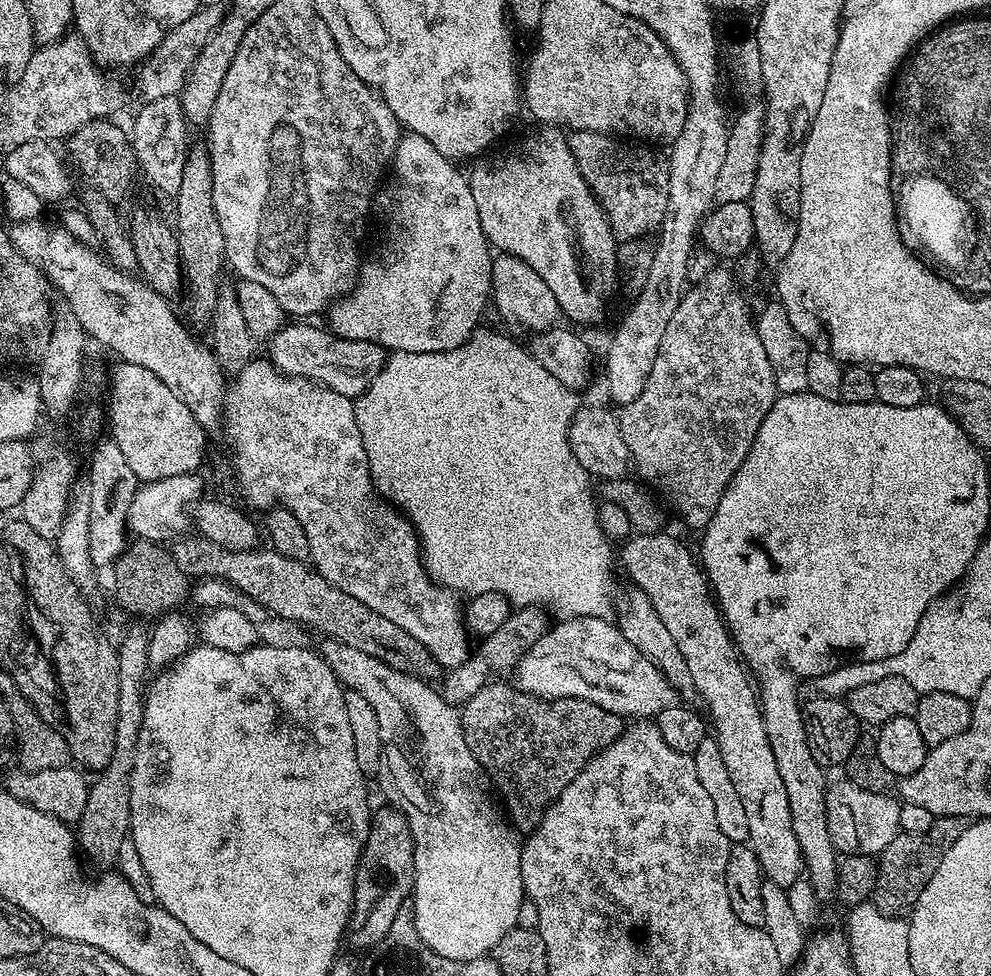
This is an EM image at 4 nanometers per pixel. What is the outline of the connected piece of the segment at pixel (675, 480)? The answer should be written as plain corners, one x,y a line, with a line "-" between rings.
727,267
716,268
708,272
700,281
693,283
685,291
682,302
678,302
678,310
674,310
674,318
670,318
670,326
666,326
666,334
662,334
662,346
658,346
658,358
654,358
654,366
650,366
650,374
646,378
646,386
642,386
642,392
634,402
623,405
619,409
618,419
620,433
626,442
626,450
630,457
631,467
637,472
639,479
658,494
669,509
673,508
686,523
692,528
703,530
708,527
710,518
714,518
714,510
718,510
718,502
726,490
726,486
734,478
738,466
750,454
750,446
754,446
754,438
758,434
758,426
770,414
770,406
774,406
778,395
776,390
776,375
770,366
770,358
766,358
766,349
762,347
762,338
758,338
755,323
748,320
748,304
744,301
741,289
734,281
731,271

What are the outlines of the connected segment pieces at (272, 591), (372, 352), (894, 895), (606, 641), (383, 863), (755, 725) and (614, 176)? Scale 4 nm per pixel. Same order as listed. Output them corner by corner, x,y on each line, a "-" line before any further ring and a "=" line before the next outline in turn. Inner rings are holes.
185,534
171,541
170,551
189,577
223,580
231,584
241,597
248,599
249,596
254,603
269,608
274,615
321,632
321,637
354,646
354,650
362,650
362,654
370,654
408,676
429,682
441,679
439,662
426,646
422,646
422,642
418,642
418,638
410,638
406,630
394,626
394,622
374,614
370,606
362,606
358,598
350,598
350,594
326,582
311,563
286,558
271,546
257,546
250,552
231,552
199,534
=
316,322
285,323
284,327
275,332
274,335
272,335
272,339
267,341
267,359
279,372
283,372
285,376
301,376
307,380
325,384
330,390
334,390
338,394
349,398
361,396
370,386
370,382
374,382
374,378
376,378
382,370
386,359
385,348
374,342
347,340
341,336
335,336
335,334
328,331
327,327
320,325
319,328
318,325
312,323
=
942,816
935,821
935,827
924,835
901,834
881,852
876,866
876,889
872,892
871,903
882,914
907,918
918,902
918,894
932,881
938,871
942,849
958,838
962,829
970,823
967,816
=
575,616
573,620
560,620
553,623
548,631
542,634
542,638
538,638
538,642
534,642
534,646
530,646
530,650
526,653
514,667
514,683
517,688
524,692
529,692
531,696
541,696
543,700
553,700
554,698
582,698
582,702
594,702
594,706
602,706
602,710
610,710
614,714
625,718
655,718
662,710
666,710
670,706
678,703
678,693
675,688
670,686
670,682
658,670
658,666
654,666
650,662
650,658
643,656
630,642
626,642
626,638
620,633
619,627
615,623
612,624
608,618
601,616
=
383,806
372,812
366,846
360,851
360,861
354,882
352,917
348,919
347,939
356,948
375,949
390,934
398,910
409,903
416,884
414,842
408,819
396,808
=
661,530
636,534
623,541
618,548
619,567
621,564
625,574
632,579
631,583
650,598
654,610
658,610
658,618
662,618
662,626
666,626
674,637
690,670
696,696
704,699
708,707
706,714
718,750
722,750
726,774
730,774
730,782
734,782
742,810
746,810
750,825
747,843
754,850
767,883
787,890
795,880
805,875
804,859
790,818
790,798
786,798
786,786
782,782
782,774
778,774
778,762
774,762
770,738
766,738
757,689
740,659
728,625
710,593
708,577
693,549
691,552
682,541
666,533
=
577,132
567,133
568,145
576,159
578,170
582,178
596,195
597,202
604,208
608,223
612,231
621,241
639,240
647,237
647,232
655,233
659,229
666,214
666,202
670,194
670,174
668,173
667,159
656,152
651,152
651,147
641,146
636,142
625,142
607,132

